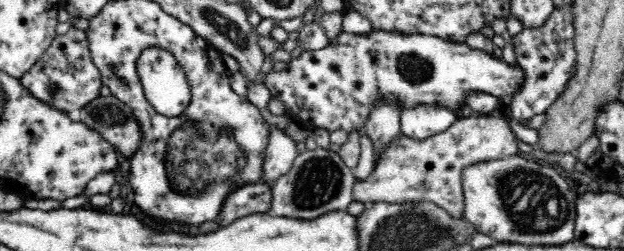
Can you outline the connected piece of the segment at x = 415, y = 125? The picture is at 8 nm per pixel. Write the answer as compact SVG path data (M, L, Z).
M415 105L401 113L400 132L412 139L427 139L446 131L459 116L445 107Z

